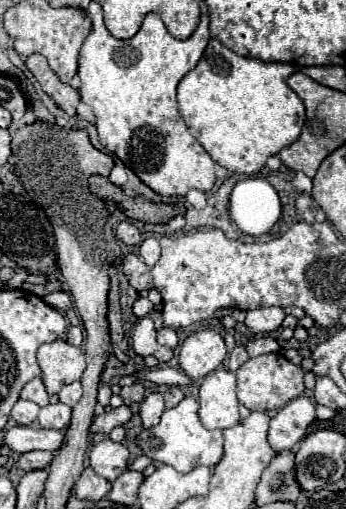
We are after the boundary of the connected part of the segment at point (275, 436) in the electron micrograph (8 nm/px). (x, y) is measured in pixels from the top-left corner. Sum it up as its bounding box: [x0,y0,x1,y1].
[267,397,315,453]

